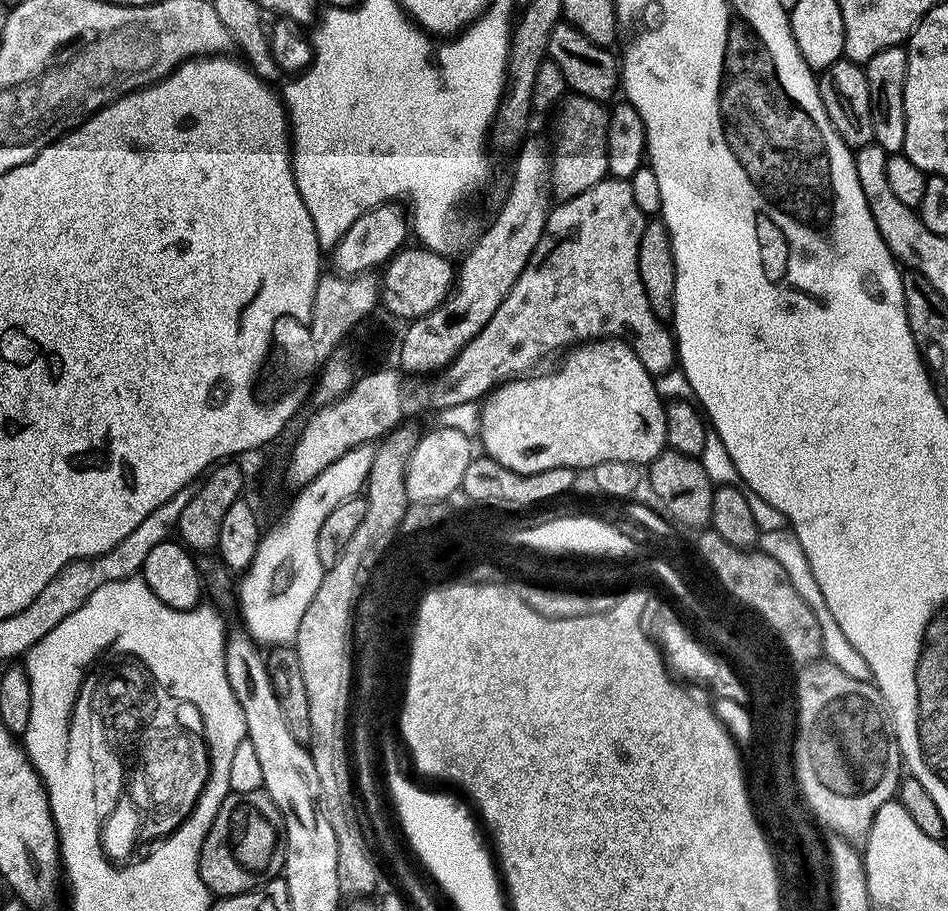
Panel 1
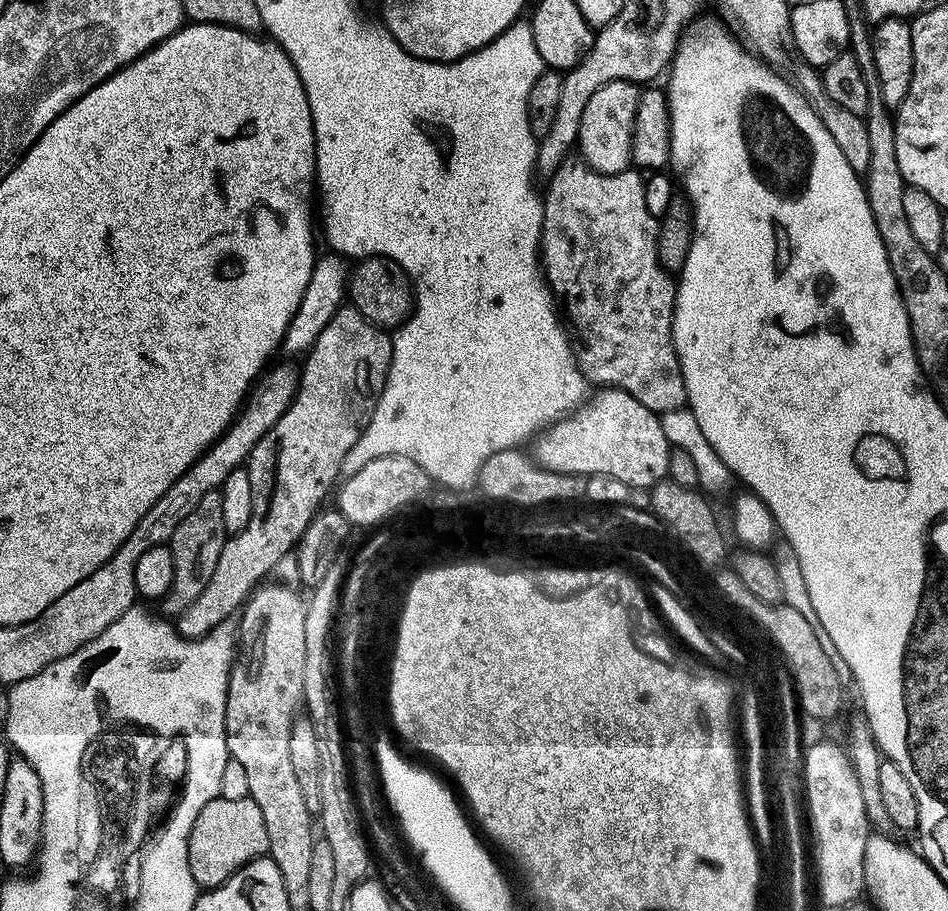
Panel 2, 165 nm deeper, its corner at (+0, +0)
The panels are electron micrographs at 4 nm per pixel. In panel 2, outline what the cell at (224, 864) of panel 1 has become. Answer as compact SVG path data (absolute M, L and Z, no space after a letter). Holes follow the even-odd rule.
M221 795L206 802L202 814L198 814L194 822L194 830L190 830L188 853L190 874L194 874L194 882L204 890L225 884L242 866L267 857L266 821L262 818L262 810L258 810L258 802L249 797L229 799Z

